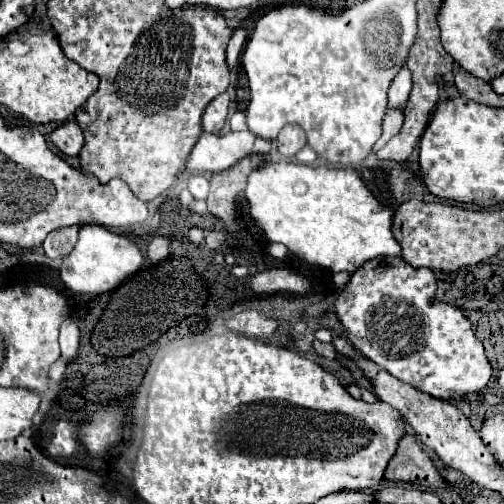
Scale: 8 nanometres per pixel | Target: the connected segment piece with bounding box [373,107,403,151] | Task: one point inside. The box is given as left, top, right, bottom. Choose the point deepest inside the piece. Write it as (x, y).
(393, 121)

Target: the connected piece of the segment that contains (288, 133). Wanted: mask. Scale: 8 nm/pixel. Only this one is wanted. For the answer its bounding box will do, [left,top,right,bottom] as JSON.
[277,125,307,157]

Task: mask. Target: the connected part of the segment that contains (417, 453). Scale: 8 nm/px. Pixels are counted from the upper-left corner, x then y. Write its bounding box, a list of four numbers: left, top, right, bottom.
[385,435,451,491]

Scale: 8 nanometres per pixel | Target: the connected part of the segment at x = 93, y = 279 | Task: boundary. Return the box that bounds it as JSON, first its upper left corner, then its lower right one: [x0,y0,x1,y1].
[59,225,143,297]

